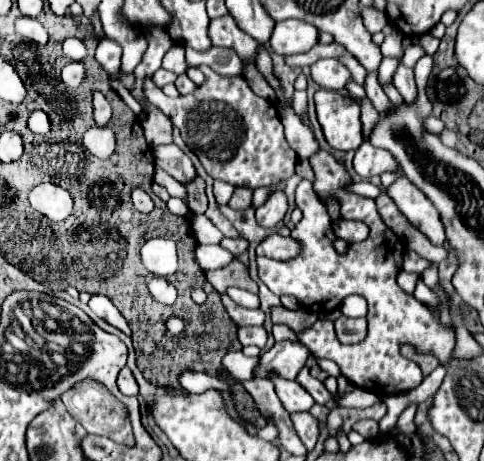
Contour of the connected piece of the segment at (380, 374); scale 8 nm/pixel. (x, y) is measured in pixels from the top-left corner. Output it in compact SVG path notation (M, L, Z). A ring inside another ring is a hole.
M327 150L315 152L309 158L309 164L315 174L313 187L309 180L302 179L295 191L296 206L303 212L303 220L293 228L293 238L301 242L301 252L295 258L283 262L271 258L256 258L259 278L273 294L291 294L301 302L301 306L313 312L335 310L349 294L363 296L368 304L367 338L363 342L353 345L340 343L331 320L317 320L311 328L297 335L298 340L309 348L313 356L319 354L319 358L329 358L337 362L341 374L345 374L359 388L377 394L407 392L421 384L423 374L416 363L399 354L401 344L413 344L417 346L417 352L433 352L439 362L447 362L455 346L455 332L453 328L443 326L423 302L419 302L411 294L405 294L397 286L395 278L403 266L405 244L391 228L385 226L377 212L375 200L347 190L353 180L347 174L345 166L337 162L335 156ZM329 196L339 202L339 212L343 220L353 218L363 222L363 211L366 213L369 238L357 244L349 244L343 254L333 248L335 236L331 230L331 217L327 214L325 204L321 202Z

